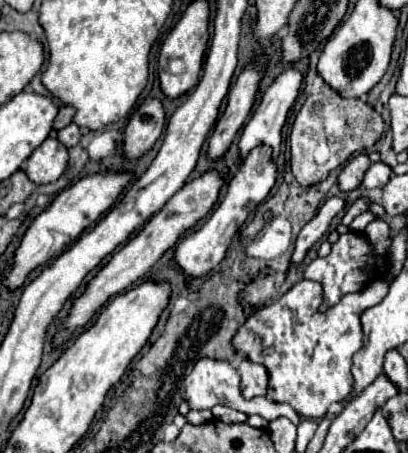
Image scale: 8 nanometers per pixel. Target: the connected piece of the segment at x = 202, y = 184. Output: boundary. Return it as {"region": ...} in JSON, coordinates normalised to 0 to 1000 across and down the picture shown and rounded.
{"region":[[[505,375],[500,384],[490,384],[485,393],[475,393],[471,402],[456,402],[456,406],[363,486],[363,494],[338,512],[338,521],[328,521],[294,556],[284,556],[284,561],[270,570],[270,578],[235,605],[235,614],[225,614],[225,623],[216,627],[211,645],[181,667],[167,706],[157,711],[157,724],[152,724],[152,728],[137,737],[137,746],[132,746],[132,759],[152,759],[152,755],[167,746],[167,737],[172,737],[176,728],[211,720],[211,711],[225,702],[225,693],[230,693],[240,680],[250,680],[250,675],[265,667],[265,658],[294,649],[294,645],[309,640],[319,627],[328,627],[338,614],[348,614],[348,609],[392,574],[392,565],[397,565],[412,547],[431,543],[436,525],[441,525],[456,508],[466,508],[471,499],[480,499],[480,490],[485,490],[490,481],[500,481],[500,477],[515,468],[515,459],[529,450],[534,424],[539,424],[544,406],[549,406],[549,393],[544,393],[544,384],[539,384],[534,375]]]}

